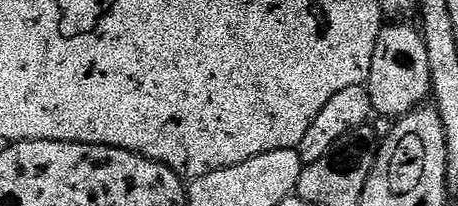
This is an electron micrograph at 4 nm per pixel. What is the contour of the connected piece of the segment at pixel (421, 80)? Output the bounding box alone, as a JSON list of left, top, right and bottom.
[366,22,431,117]

